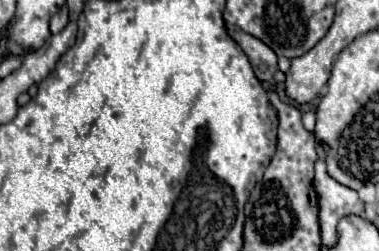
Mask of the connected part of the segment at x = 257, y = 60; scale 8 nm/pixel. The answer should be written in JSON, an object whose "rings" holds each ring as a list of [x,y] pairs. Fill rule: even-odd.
{"rings":[[[229,30],[229,32],[237,40],[237,44],[241,44],[243,52],[249,56],[253,70],[257,72],[257,78],[261,82],[271,82],[275,72],[277,72],[275,52],[267,44],[257,40],[255,36],[249,36],[247,32],[241,32],[241,30]]]}

